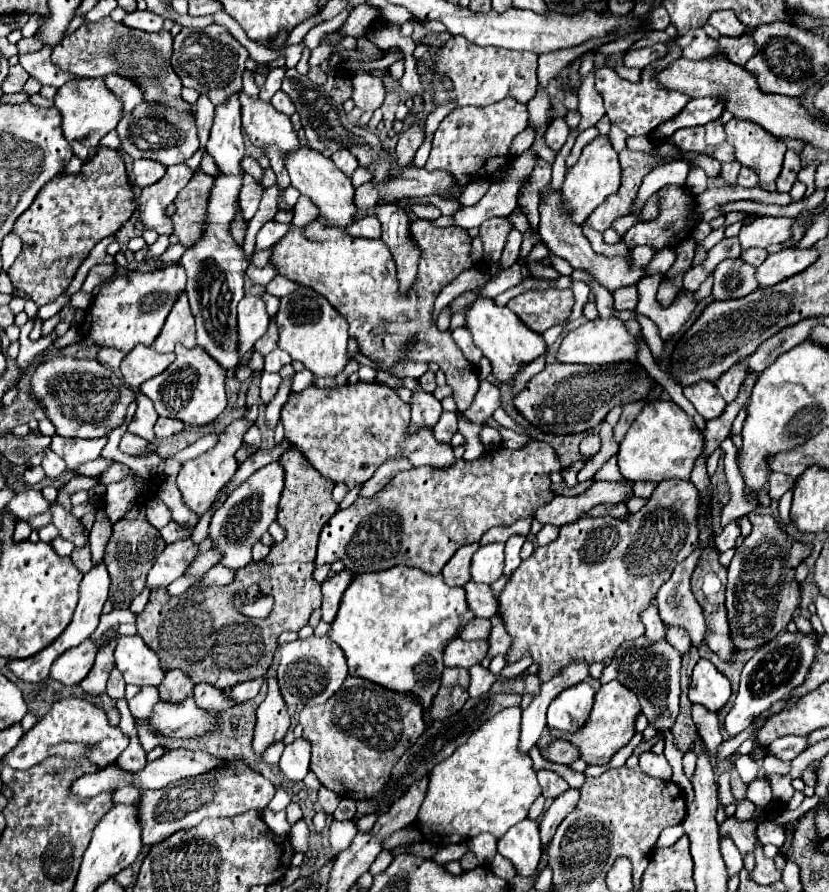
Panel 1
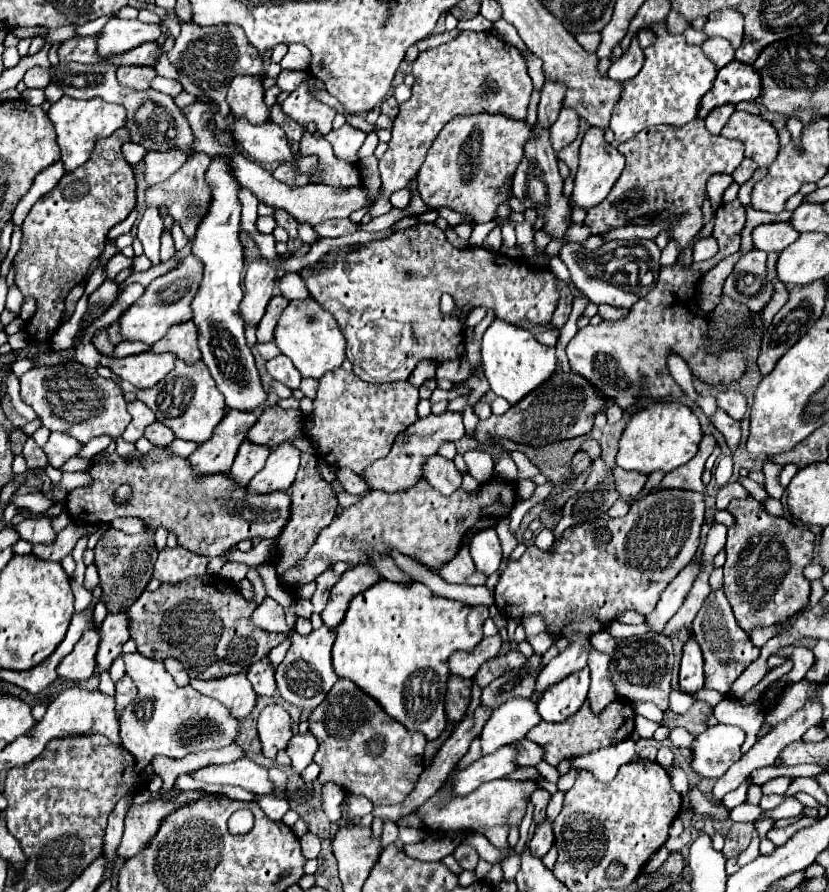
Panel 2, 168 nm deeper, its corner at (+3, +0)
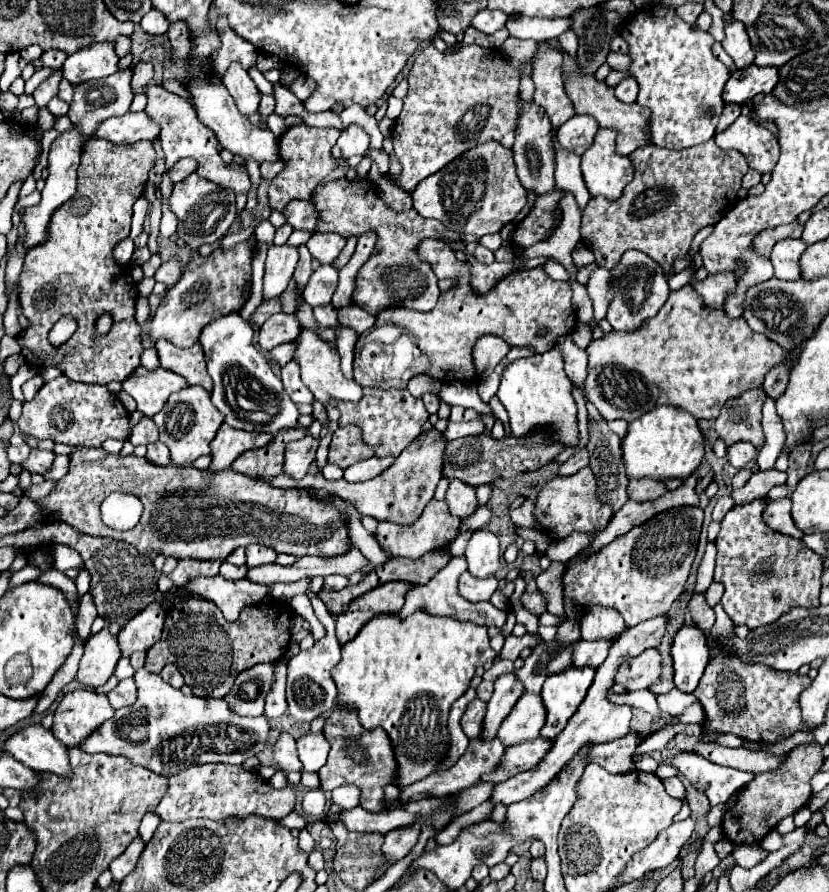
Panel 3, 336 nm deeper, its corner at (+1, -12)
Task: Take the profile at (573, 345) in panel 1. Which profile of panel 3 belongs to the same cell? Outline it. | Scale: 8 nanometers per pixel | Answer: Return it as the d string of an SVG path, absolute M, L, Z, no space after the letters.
M690 284L678 292L670 292L668 302L660 308L658 316L654 316L654 320L648 320L638 332L630 334L610 332L600 340L592 340L586 352L588 352L588 378L586 378L588 400L598 408L598 412L606 420L622 418L626 422L640 418L658 404L678 406L698 420L714 420L718 418L720 408L728 398L734 398L752 388L760 388L764 376L774 366L790 360L786 350L782 350L766 336L754 332L744 318L726 320L726 316L722 316L722 310L706 306L702 296L696 294L696 290Z

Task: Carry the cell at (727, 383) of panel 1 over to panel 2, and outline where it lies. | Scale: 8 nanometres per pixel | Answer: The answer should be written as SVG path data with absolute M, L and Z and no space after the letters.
M722 390L716 396L716 402L722 410L726 410L734 420L742 420L742 416L746 414L746 398L740 396L738 392L732 390Z

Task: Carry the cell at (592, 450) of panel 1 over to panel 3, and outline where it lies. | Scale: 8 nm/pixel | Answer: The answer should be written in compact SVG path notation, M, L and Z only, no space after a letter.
M588 466L572 476L564 476L564 478L556 476L550 482L546 482L544 488L538 492L534 506L534 518L548 532L550 540L564 540L572 532L586 532L586 534L600 532L608 526L612 514L614 514L612 506L602 504L598 500L596 478Z

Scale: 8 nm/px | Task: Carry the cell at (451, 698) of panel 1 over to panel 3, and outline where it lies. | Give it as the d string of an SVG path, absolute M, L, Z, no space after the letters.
M472 700L462 716L462 730L468 738L480 738L484 728L484 714L486 714L486 702Z

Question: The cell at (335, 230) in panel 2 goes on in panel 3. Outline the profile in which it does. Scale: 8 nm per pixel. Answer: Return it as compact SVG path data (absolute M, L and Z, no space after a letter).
M316 232L316 234L306 242L306 248L310 250L310 254L312 254L320 264L330 264L332 260L338 258L338 254L342 252L344 244L346 244L346 240L342 240L342 236Z

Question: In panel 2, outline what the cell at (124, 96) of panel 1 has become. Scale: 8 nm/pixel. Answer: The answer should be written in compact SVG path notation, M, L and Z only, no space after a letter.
M120 66L116 76L118 76L118 82L126 88L148 90L152 80L156 78L156 72L154 68L144 68L144 66Z

